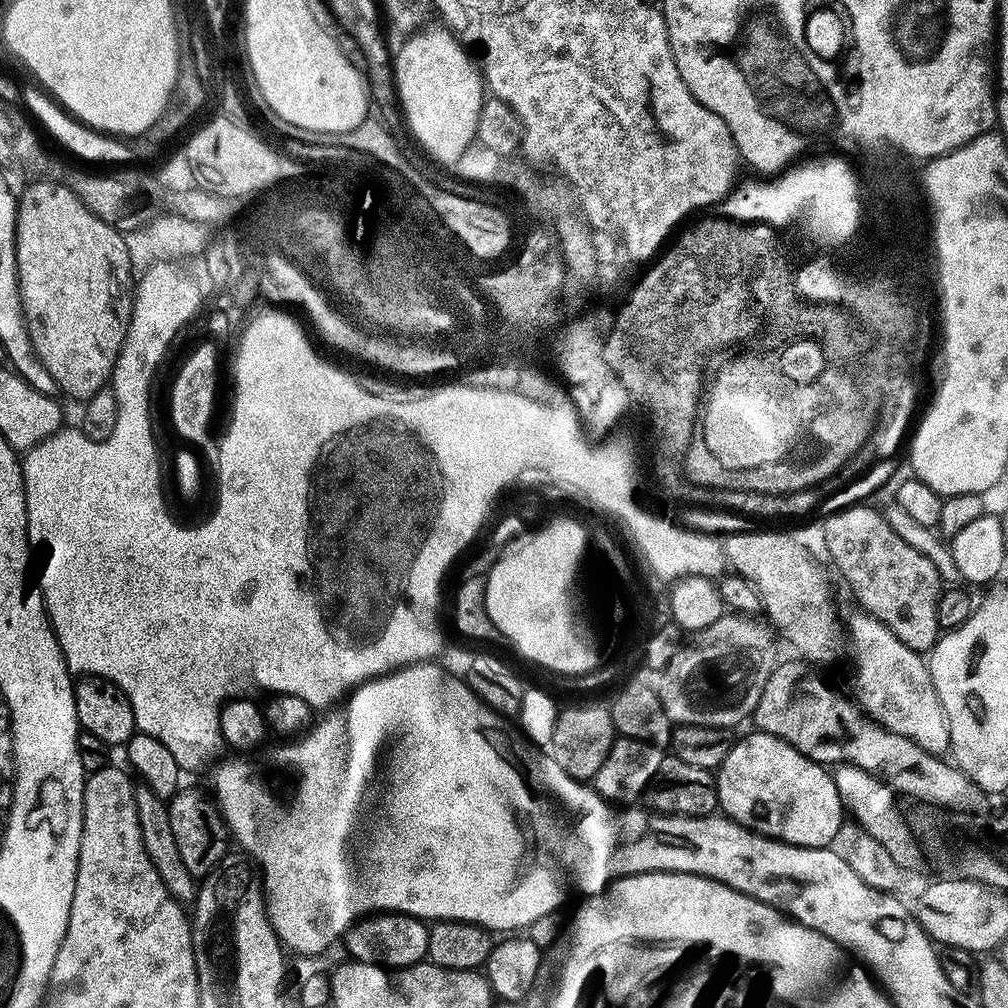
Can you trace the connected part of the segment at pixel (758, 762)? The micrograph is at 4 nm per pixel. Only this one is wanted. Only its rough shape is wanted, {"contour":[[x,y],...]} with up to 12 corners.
{"contour":[[759,730],[715,778],[719,811],[826,848],[846,823],[825,765]]}

